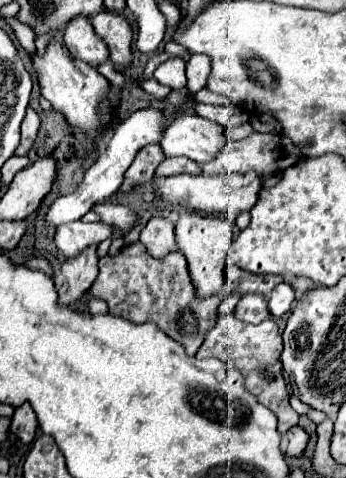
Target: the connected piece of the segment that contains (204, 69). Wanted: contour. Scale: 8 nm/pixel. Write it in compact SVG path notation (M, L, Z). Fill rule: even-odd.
M192 54L188 66L186 66L186 76L188 76L188 90L198 92L206 86L206 78L210 74L210 58L208 56L198 56Z

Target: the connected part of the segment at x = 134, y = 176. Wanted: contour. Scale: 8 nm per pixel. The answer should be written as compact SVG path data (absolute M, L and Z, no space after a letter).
M148 144L146 148L138 150L134 162L124 174L124 182L120 184L118 192L132 192L136 186L152 182L154 170L162 160L164 160L164 154L158 144Z

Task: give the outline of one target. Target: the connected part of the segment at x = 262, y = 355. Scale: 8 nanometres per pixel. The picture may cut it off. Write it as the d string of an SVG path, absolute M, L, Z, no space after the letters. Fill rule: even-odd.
M232 314L220 316L216 326L206 334L202 346L196 352L196 358L218 358L232 368L238 368L246 380L246 388L258 398L260 404L270 408L276 418L278 418L278 432L284 434L292 426L298 424L298 414L290 408L288 404L288 388L282 376L282 364L280 364L280 354L282 354L282 336L274 320L266 320L262 324L244 324L236 320Z

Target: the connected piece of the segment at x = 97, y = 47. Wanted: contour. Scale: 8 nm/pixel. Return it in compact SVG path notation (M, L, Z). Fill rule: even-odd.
M76 16L64 28L64 46L78 60L88 62L90 66L100 66L108 60L108 46L94 32L88 16Z

